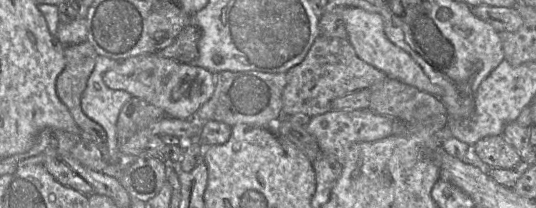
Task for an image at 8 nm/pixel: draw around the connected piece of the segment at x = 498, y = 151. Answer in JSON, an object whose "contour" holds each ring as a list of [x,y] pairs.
{"contour":[[[487,136],[473,146],[478,158],[492,168],[510,169],[520,163],[515,148],[502,136]]]}

